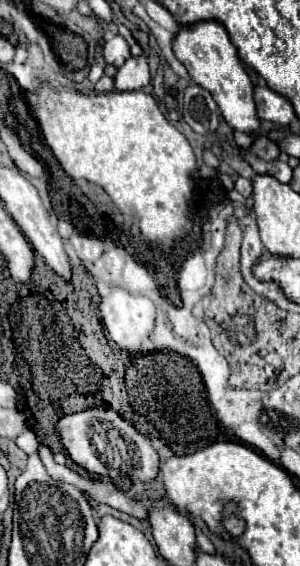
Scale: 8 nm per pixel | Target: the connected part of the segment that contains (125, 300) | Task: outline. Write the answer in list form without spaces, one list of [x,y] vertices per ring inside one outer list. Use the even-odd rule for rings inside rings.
[[[111,289],[105,297],[101,297],[99,309],[107,331],[107,339],[113,341],[117,347],[139,355],[147,355],[155,349],[151,343],[151,333],[155,327],[155,305],[151,303],[151,299],[141,295],[131,295],[123,289]]]

